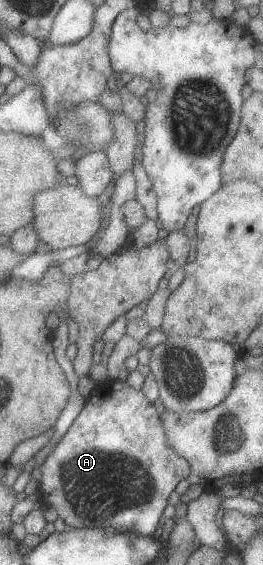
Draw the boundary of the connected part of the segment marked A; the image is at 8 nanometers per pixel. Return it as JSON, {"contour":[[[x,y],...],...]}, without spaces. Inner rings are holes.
{"contour":[[[126,381],[100,382],[73,426],[46,460],[41,493],[48,506],[59,509],[68,528],[115,527],[151,536],[163,522],[171,494],[192,476],[192,467],[187,457],[170,446],[161,414],[145,391],[136,390]]]}

